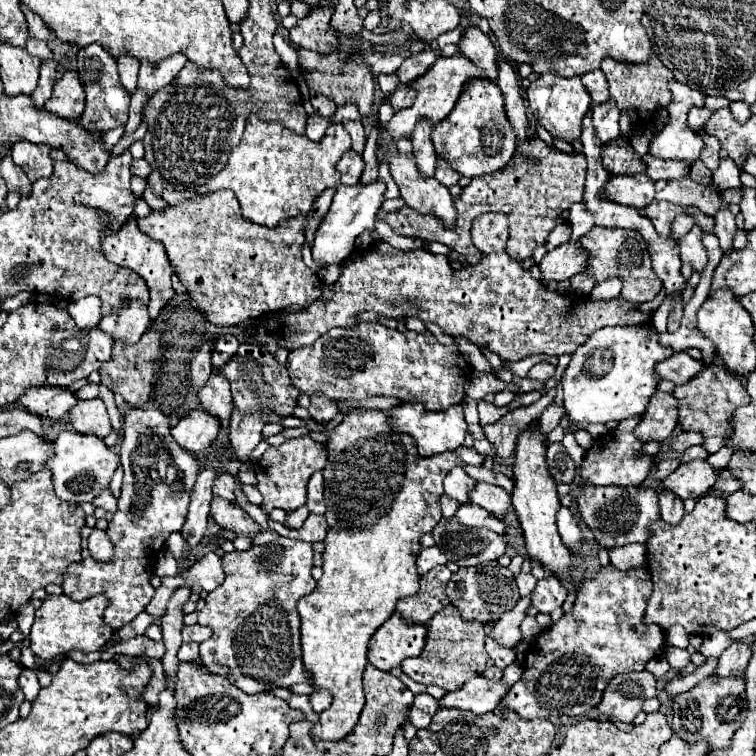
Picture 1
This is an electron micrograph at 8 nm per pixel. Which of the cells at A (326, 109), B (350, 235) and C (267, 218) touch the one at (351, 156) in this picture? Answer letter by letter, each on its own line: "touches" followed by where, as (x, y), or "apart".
A: apart
B: touches (350, 185)
C: touches (337, 163)

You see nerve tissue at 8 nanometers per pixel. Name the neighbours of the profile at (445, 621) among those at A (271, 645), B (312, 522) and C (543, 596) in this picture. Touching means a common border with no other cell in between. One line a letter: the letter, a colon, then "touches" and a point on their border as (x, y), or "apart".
A: apart
B: apart
C: apart

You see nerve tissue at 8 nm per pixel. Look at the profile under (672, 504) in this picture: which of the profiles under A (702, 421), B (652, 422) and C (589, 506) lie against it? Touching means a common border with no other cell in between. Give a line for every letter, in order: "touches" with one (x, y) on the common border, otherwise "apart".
A: apart
B: apart
C: touches (658, 504)

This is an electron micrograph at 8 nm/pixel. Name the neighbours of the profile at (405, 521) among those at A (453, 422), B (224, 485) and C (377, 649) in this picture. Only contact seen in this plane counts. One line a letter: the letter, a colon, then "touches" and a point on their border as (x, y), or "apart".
A: touches (413, 440)
B: apart
C: touches (371, 636)

